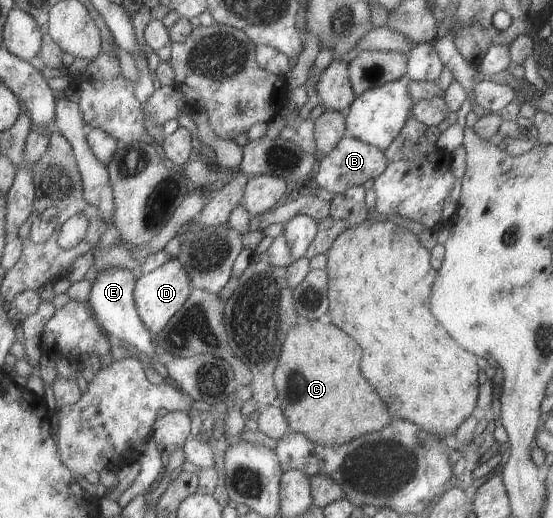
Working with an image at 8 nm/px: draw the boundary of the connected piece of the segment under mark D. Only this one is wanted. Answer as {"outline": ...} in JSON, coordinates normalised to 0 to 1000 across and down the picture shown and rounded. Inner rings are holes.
{"outline":[[[313,498],[295,515],[260,527],[248,546],[248,589],[253,597],[255,612],[260,614],[262,627],[286,649],[306,625],[313,612],[320,608],[340,587],[342,575],[353,562],[349,539],[338,527],[338,515],[327,508],[327,498]]]}

